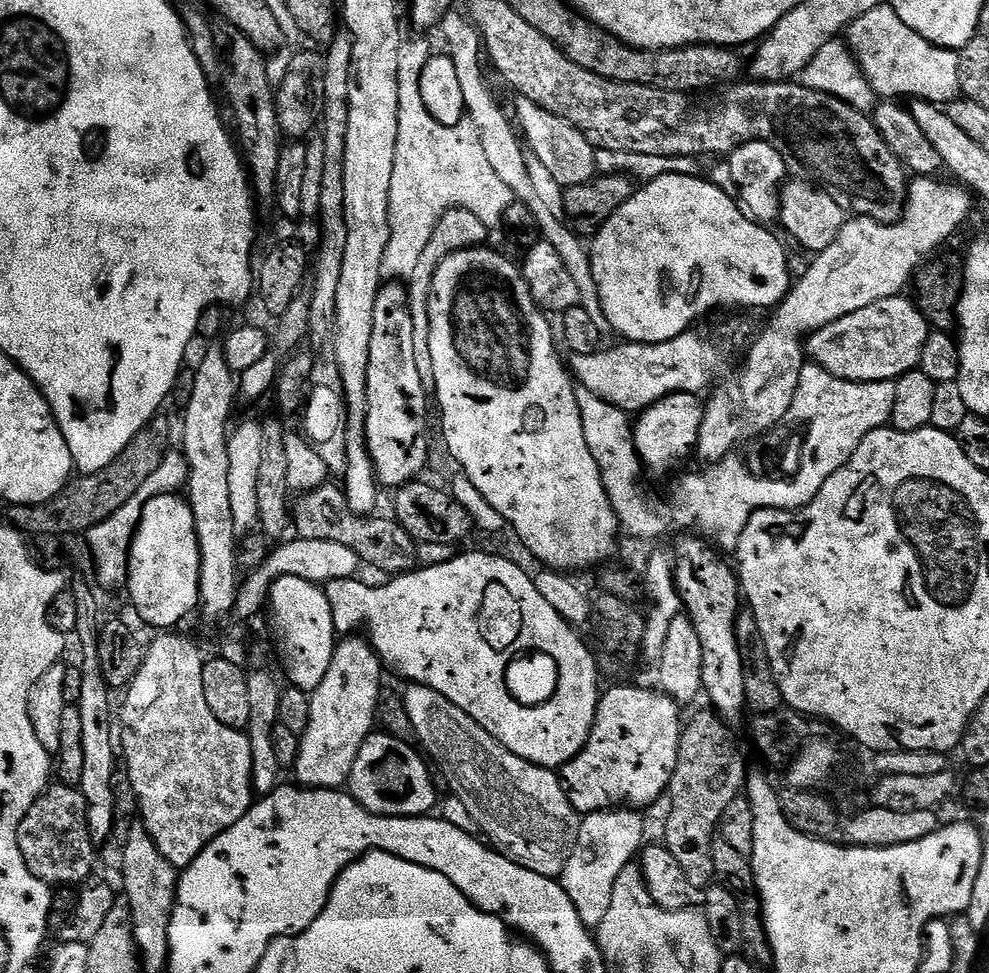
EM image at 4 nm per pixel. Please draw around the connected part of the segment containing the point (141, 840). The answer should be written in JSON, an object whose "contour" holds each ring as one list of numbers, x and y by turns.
{"contour":[[143,826,136,827,130,838,122,845,124,852,124,892,126,903,132,914,132,929,137,947,141,953,148,953,150,947,167,945,169,922,172,920,176,902,178,872,154,846,150,834]]}

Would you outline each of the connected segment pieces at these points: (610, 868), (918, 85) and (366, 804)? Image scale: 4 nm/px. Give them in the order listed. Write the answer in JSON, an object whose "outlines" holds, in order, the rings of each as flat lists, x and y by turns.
{"outlines":[[[616,806,611,810,587,813,580,822,574,854,570,854,570,862,566,862,564,872,558,878,570,902,574,902,578,918,582,918,590,930,599,928,602,918,606,918,610,898,614,898,614,882,618,882,618,874,622,874,624,867,637,859,646,844,643,818,636,813,639,811,627,810,627,807]],[[882,2,870,14,862,14,846,30,846,44,851,49,861,71,868,79,870,86,880,98,915,98,934,105,946,106,951,100,961,99,960,91,960,52,950,48,937,48,922,34,910,30,902,18,892,8,891,3]],[[384,730,377,731,362,742,362,750,358,750,358,758,354,758,354,770,347,787,365,810,376,816,427,816,433,811,436,784,428,773,430,764,412,746,409,741,399,740]]]}

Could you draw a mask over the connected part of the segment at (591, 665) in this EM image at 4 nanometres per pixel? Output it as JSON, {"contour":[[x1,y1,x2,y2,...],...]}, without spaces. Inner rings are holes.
{"contour":[[468,552,465,556,457,554,452,560,442,562,441,565,417,567,403,576,393,576,384,583,388,584,382,585,381,588,371,588,370,585,363,584,360,578,338,578,323,585,326,598,332,607,337,633,356,634,365,624,368,627,367,639,380,655,385,669,392,671,393,668,398,675,405,676,405,681,438,690,438,694,450,698,454,706,466,710,466,714,470,714,474,722,478,722,491,736,498,738,498,742,502,742,506,750,518,754,518,758,526,762,534,762,539,768,563,769,565,764,569,764,588,745,588,735,594,726,596,708,600,705,602,695,600,676,596,673,596,660,592,657,591,650,584,645,583,638,576,633,579,631,573,625,567,624,562,614,558,614,558,610,554,610,554,606,550,606,550,602,546,602,546,598,538,594,535,579,531,575,527,576,514,561,507,560,504,556,491,556,488,552]]}

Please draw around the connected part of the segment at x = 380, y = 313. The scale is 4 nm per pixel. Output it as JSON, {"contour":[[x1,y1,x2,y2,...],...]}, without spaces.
{"contour":[[387,283,374,302,368,417,364,423,364,438,376,467,376,479,385,489,395,490,412,483,428,464,428,447,432,444,428,433,428,400,430,404,430,393,422,386,418,362,414,362,414,318,409,289]]}

